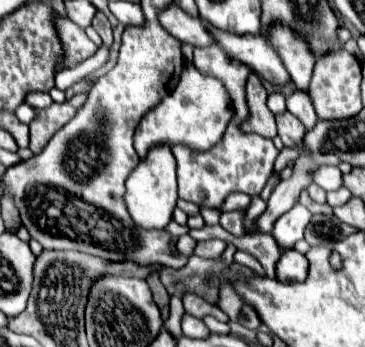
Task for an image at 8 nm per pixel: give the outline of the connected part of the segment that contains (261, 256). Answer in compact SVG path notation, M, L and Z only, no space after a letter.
M219 224L217 226L205 226L205 228L219 228L219 238L229 242L229 244L235 244L239 250L245 250L249 254L253 254L261 264L263 264L263 270L267 277L276 277L276 264L281 256L279 252L279 246L275 244L273 236L271 234L245 234L241 238L235 238L231 234L227 234Z

